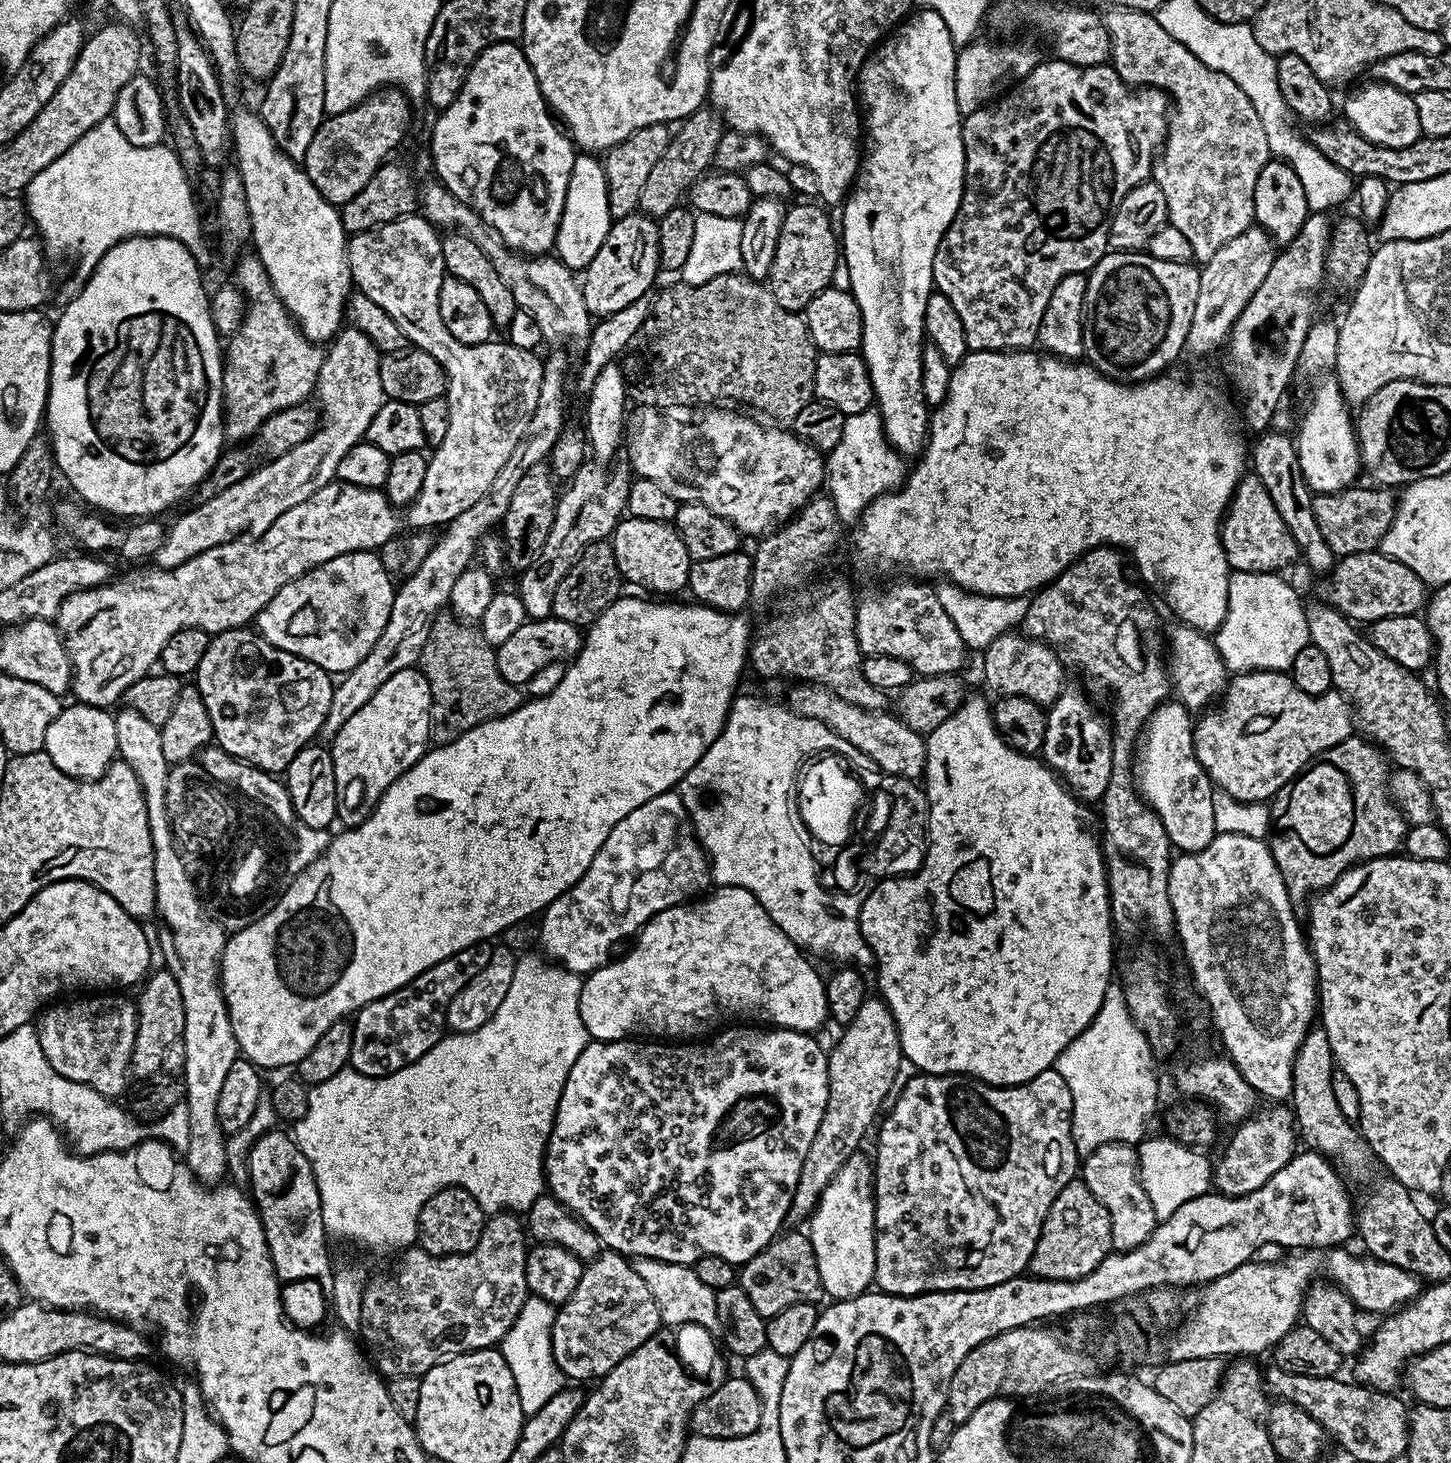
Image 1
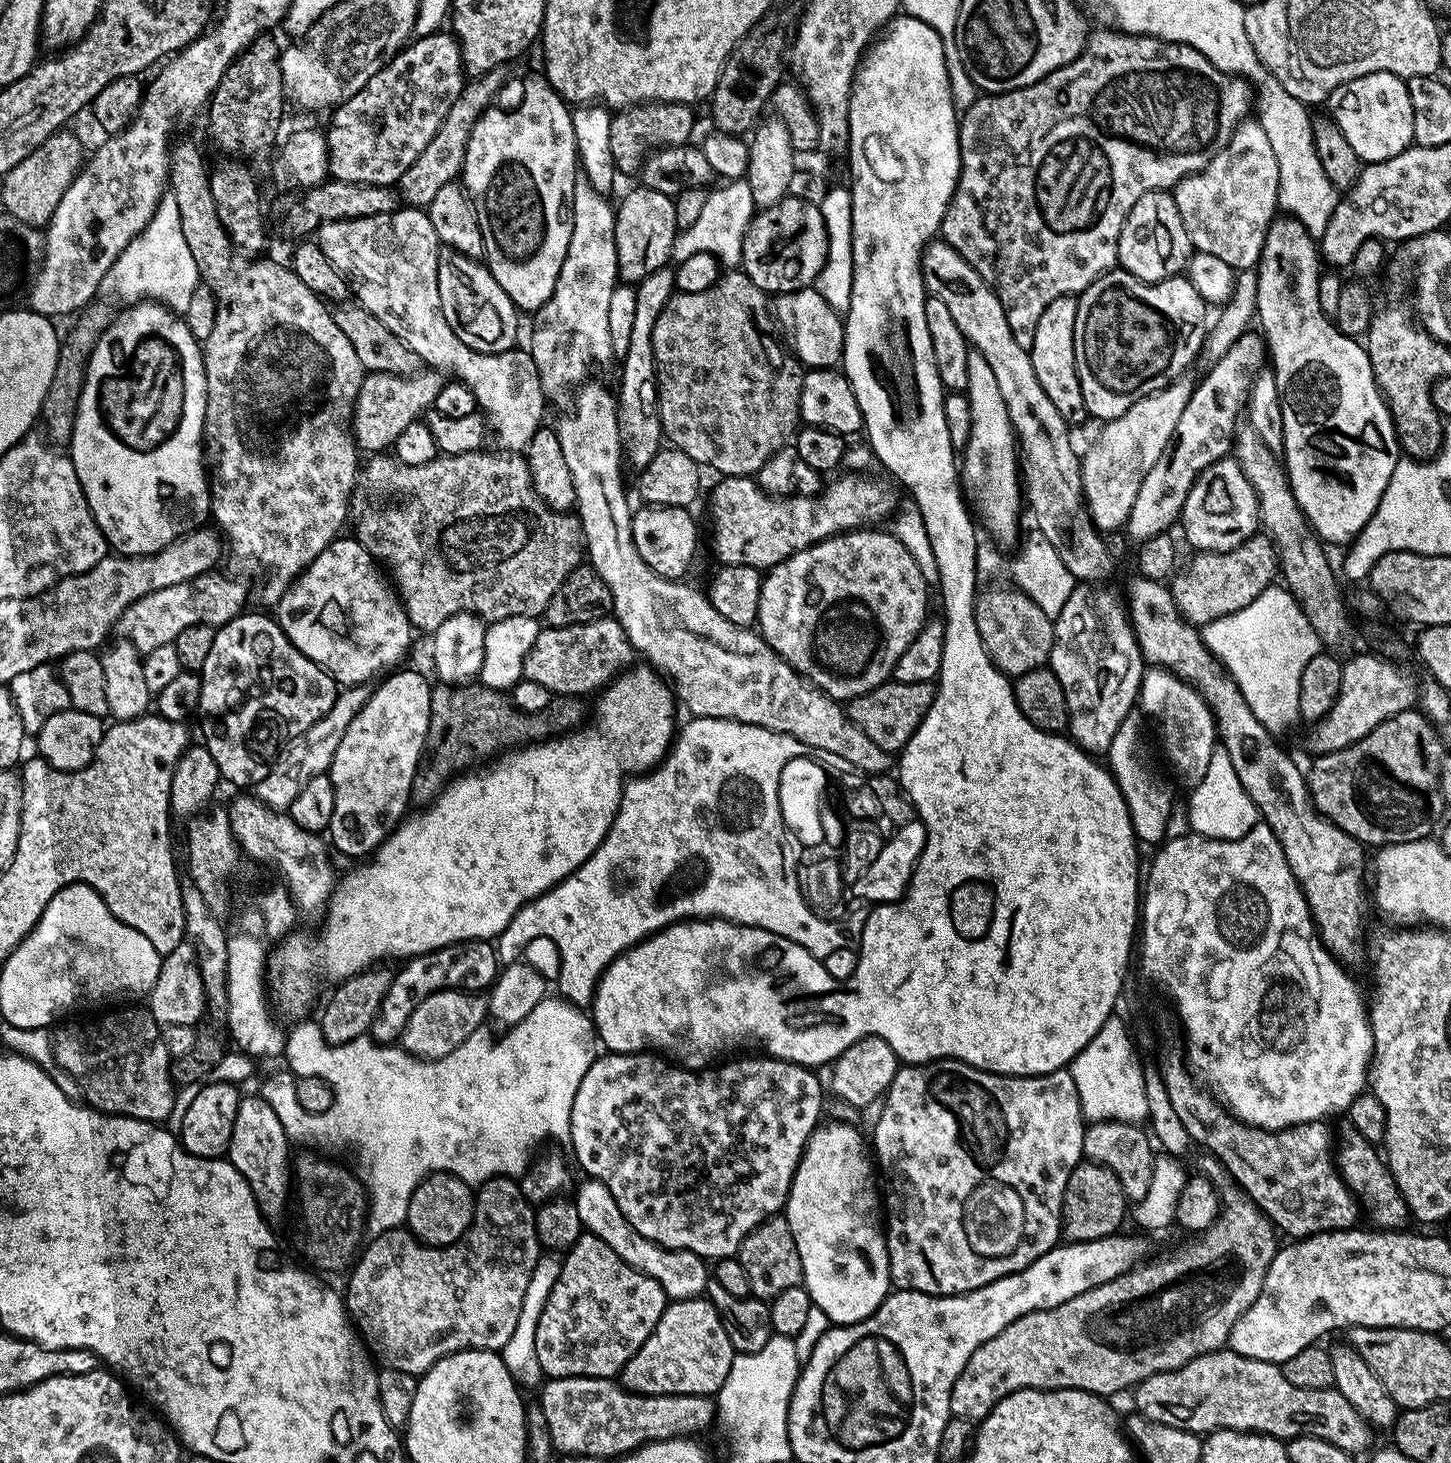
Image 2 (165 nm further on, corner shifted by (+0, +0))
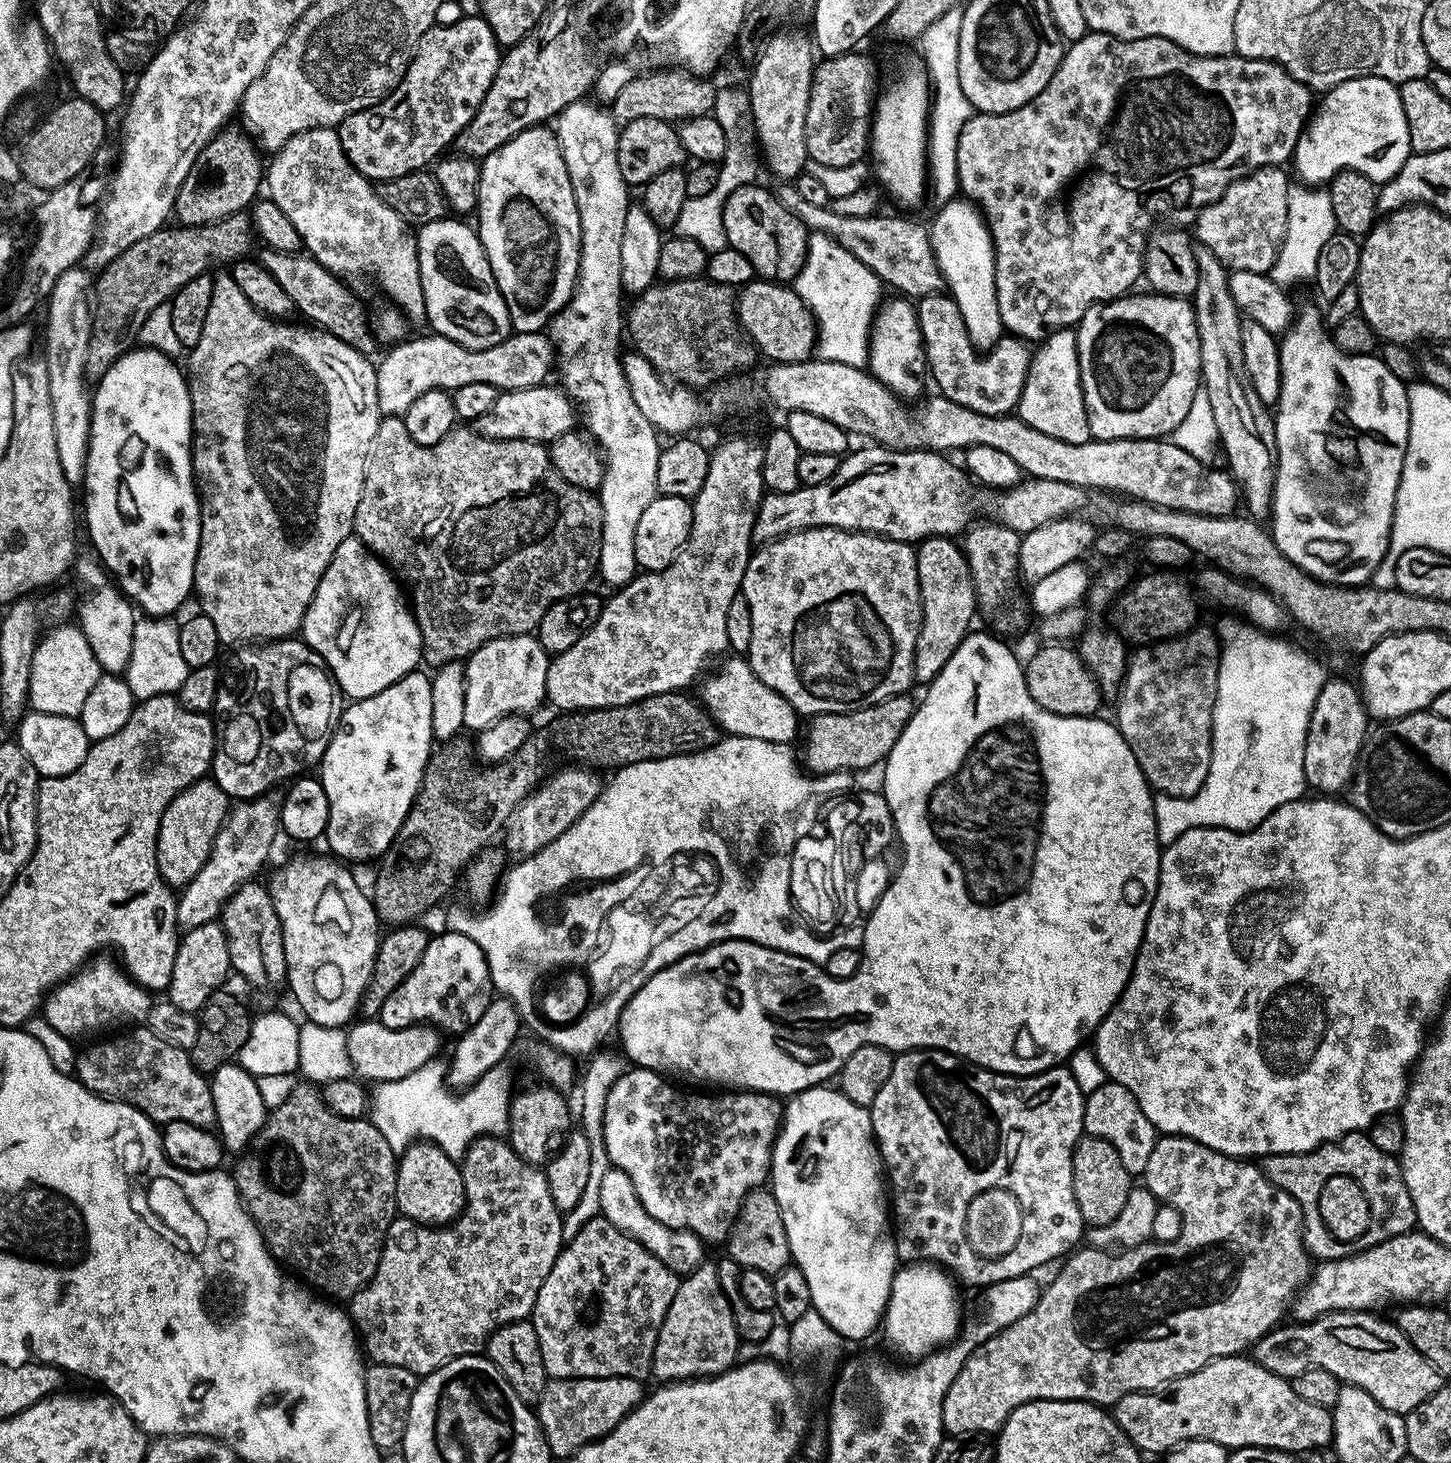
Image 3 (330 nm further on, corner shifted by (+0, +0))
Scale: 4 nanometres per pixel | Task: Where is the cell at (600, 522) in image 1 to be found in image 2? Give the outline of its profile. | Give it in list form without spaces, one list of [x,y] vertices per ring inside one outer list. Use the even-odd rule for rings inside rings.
[[[665,266],[654,270],[646,279],[635,285],[636,306],[634,327],[630,333],[630,346],[622,358],[620,368],[620,392],[618,390],[618,409],[620,434],[623,436],[623,451],[627,459],[632,459],[636,470],[643,470],[662,447],[660,426],[660,399],[656,389],[656,359],[654,358],[654,322],[666,306],[666,302],[676,289],[676,268]],[[661,440],[661,441],[660,441]]]

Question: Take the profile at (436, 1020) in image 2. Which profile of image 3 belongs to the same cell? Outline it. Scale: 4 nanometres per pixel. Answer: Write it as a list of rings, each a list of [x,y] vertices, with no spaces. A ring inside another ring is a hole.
[[[364,1018],[347,1029],[348,1057],[355,1075],[365,1081],[397,1080],[414,1074],[440,1052],[441,1033],[431,1024],[415,1024],[409,1028],[391,1028],[376,1018]],[[359,1022],[361,1024],[359,1024]],[[365,1076],[365,1077],[364,1077]],[[368,1079],[368,1080],[367,1080]]]

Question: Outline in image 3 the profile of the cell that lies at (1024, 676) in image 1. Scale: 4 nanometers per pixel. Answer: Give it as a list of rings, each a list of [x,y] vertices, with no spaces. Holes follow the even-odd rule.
[[[985,519],[985,524],[976,522],[971,525],[963,533],[962,547],[964,549],[964,556],[968,559],[970,566],[970,574],[974,582],[974,590],[978,597],[978,604],[981,609],[984,608],[988,612],[996,612],[996,628],[997,633],[1000,632],[1020,632],[1028,624],[1029,613],[1023,612],[1020,608],[1000,608],[1008,600],[1008,595],[1012,592],[1012,587],[1015,586],[1016,580],[1018,584],[1018,573],[1020,571],[1020,541],[1022,539],[1021,533],[1010,530],[1006,526],[996,523],[995,519]]]

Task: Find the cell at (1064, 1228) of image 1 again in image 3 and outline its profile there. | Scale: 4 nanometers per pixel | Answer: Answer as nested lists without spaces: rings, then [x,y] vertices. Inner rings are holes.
[[[1081,1136],[1072,1155],[1072,1177],[1078,1210],[1082,1210],[1085,1225],[1103,1225],[1114,1222],[1134,1187],[1134,1177],[1122,1166],[1118,1150],[1097,1136]]]

